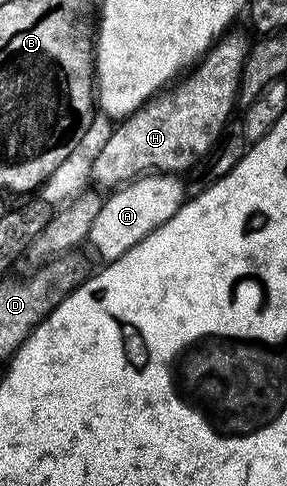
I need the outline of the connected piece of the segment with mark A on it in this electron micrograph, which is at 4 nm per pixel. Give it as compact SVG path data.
M154 173L138 177L137 180L112 190L102 200L99 215L95 223L91 223L88 244L93 244L93 249L102 257L102 262L119 259L124 253L131 251L135 243L151 235L151 231L167 223L167 219L174 217L186 200L187 194L180 176Z

